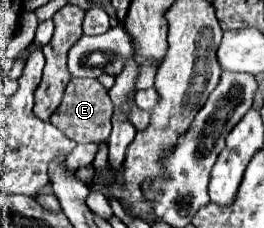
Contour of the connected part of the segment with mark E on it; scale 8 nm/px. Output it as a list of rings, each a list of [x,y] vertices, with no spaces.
[[[71,79],[63,101],[49,117],[49,123],[61,129],[69,139],[77,143],[91,143],[91,141],[103,141],[109,137],[111,115],[113,115],[113,103],[109,101],[107,89],[97,79]]]

